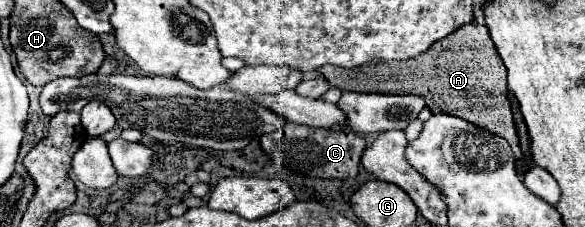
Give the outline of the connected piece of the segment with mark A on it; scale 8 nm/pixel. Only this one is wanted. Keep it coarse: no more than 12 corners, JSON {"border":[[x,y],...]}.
{"border":[[467,24],[405,62],[325,64],[331,88],[417,94],[521,156],[507,70]]}

